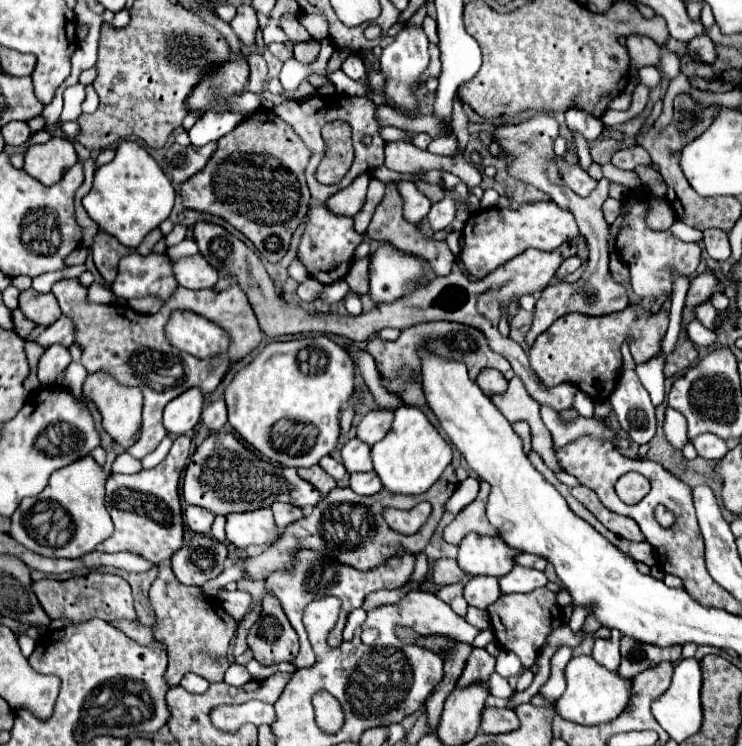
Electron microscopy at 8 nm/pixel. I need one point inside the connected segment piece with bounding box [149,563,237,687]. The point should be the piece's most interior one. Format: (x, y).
(195, 630)

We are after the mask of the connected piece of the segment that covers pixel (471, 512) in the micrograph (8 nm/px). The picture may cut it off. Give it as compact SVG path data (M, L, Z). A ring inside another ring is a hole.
M481 481L481 489L477 499L467 505L455 519L453 523L445 529L443 537L447 543L459 545L461 539L467 533L479 533L479 535L497 535L497 529L487 521L485 515L485 505L487 505L487 497L489 497L489 485L485 481Z

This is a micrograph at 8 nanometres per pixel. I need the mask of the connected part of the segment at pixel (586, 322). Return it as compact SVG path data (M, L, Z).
M629 305L613 315L589 317L569 313L559 317L545 333L541 333L529 351L529 361L537 377L549 385L571 383L587 393L595 403L611 397L621 371L621 345L629 339L629 349L635 363L647 363L661 353L661 343L667 333L669 311L651 313L641 305Z

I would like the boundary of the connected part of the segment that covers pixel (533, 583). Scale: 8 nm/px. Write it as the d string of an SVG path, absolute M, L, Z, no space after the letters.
M515 565L515 569L511 569L511 573L507 573L505 577L499 579L499 585L501 585L503 593L529 593L533 589L545 587L547 577L543 571Z

